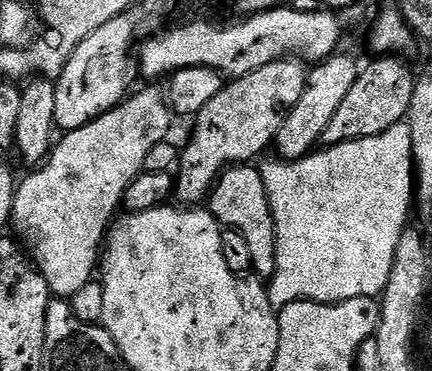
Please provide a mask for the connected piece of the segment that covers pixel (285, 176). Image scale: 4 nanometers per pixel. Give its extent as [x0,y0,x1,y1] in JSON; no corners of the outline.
[261,122,416,308]

